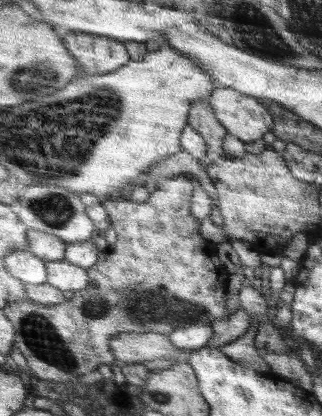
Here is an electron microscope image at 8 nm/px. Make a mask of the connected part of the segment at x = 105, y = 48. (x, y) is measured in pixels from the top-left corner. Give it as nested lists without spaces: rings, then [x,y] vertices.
[[[72,32],[66,37],[66,43],[84,66],[86,76],[105,75],[133,63],[125,41],[115,40],[114,37]]]

